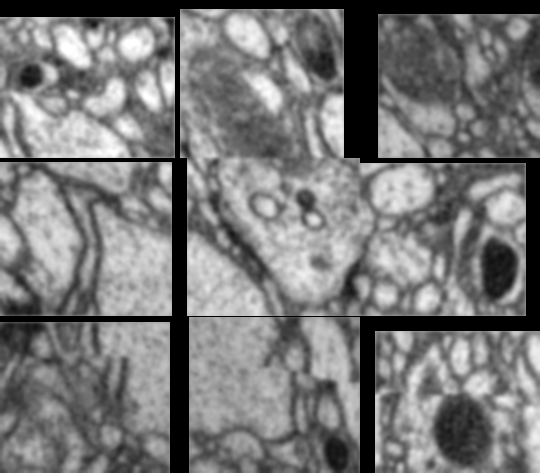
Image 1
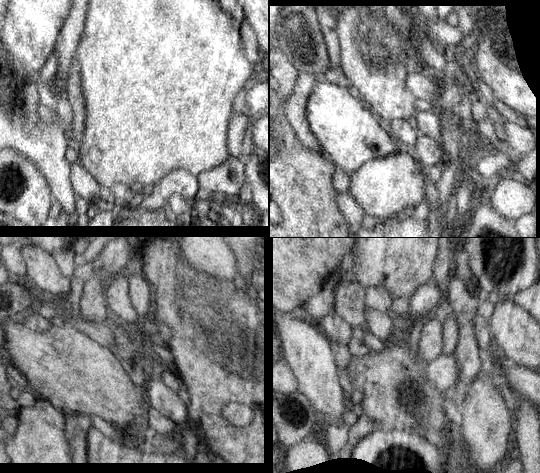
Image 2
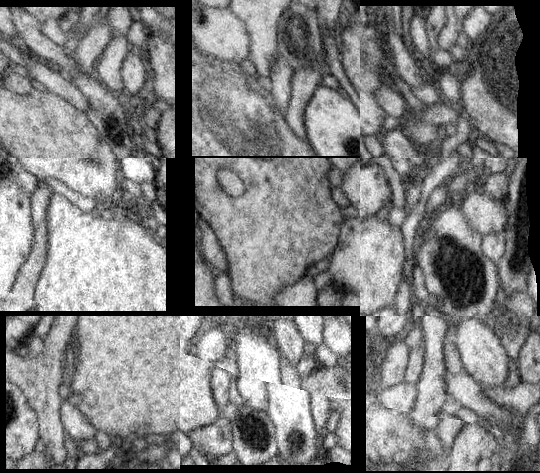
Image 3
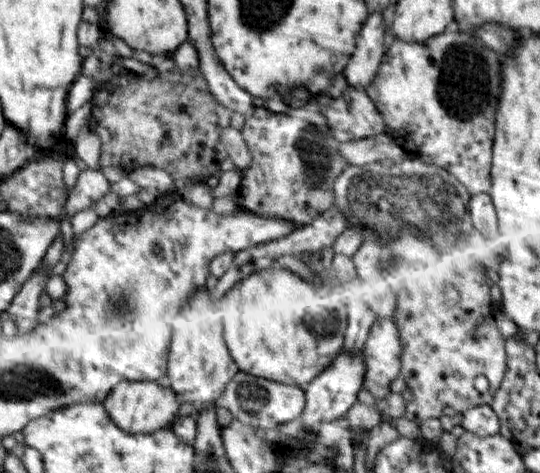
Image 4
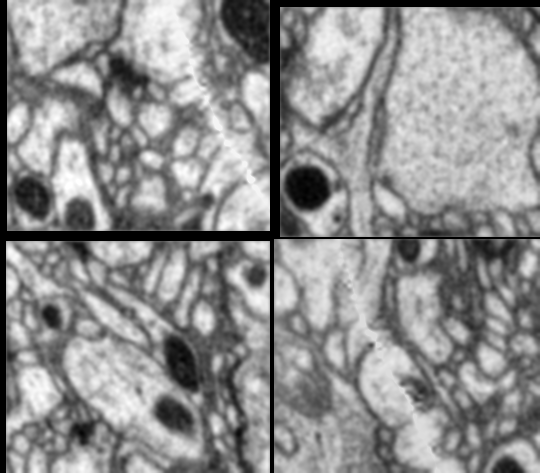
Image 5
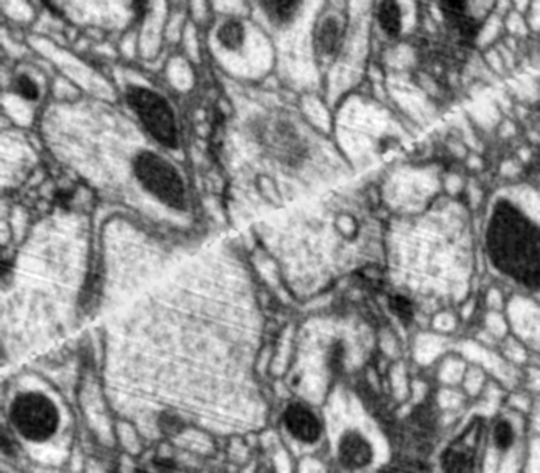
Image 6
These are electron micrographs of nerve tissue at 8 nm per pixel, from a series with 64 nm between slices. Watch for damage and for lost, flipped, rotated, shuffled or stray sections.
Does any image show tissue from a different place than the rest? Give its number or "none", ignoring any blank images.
4

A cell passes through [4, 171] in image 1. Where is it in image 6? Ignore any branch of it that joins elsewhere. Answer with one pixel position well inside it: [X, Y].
[12, 159]

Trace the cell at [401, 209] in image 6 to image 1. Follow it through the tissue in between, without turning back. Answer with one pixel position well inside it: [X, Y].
[400, 190]

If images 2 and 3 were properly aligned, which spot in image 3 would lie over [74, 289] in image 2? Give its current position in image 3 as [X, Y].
[63, 56]

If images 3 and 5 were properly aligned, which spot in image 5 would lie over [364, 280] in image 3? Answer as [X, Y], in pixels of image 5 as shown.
[170, 48]

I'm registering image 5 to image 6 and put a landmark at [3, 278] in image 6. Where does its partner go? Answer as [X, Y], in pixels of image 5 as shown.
[292, 41]

